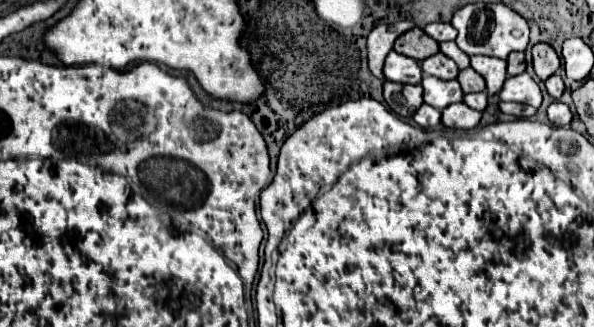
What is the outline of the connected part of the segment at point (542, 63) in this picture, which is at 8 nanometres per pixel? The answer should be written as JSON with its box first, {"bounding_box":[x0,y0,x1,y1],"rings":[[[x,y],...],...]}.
{"bounding_box":[532,43,560,81],"rings":[[[538,43],[532,47],[532,63],[536,75],[542,81],[546,81],[550,75],[554,75],[560,69],[560,59],[548,43]]]}

